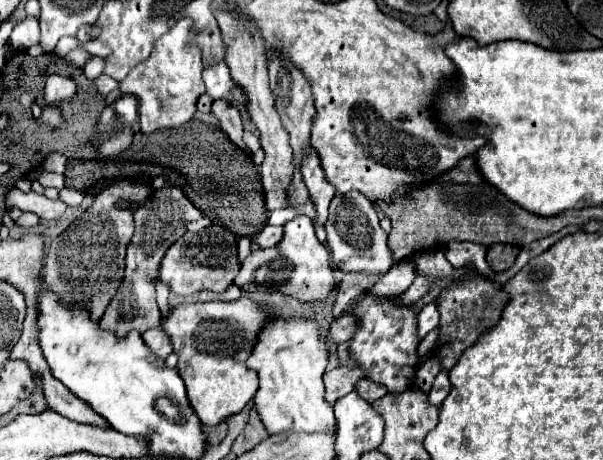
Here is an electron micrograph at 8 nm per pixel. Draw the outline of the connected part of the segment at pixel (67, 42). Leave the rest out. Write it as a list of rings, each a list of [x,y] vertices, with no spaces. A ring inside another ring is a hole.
[[[64,36],[58,41],[54,52],[60,57],[65,57],[71,50],[77,47],[78,40],[75,37]]]

